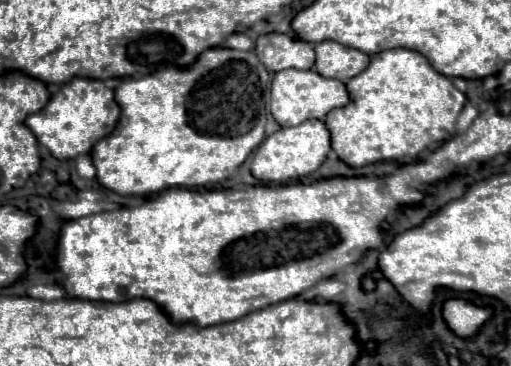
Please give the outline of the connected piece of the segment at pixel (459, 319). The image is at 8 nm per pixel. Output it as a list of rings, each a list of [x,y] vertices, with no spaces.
[[[448,300],[444,306],[444,318],[458,336],[470,336],[490,316],[490,310],[478,308],[466,300]]]

